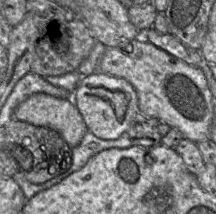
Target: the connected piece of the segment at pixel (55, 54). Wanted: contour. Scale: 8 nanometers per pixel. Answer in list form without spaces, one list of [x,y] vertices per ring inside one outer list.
[[[80,19],[49,25],[46,34],[37,42],[31,72],[47,77],[77,71],[95,43],[90,30]]]

